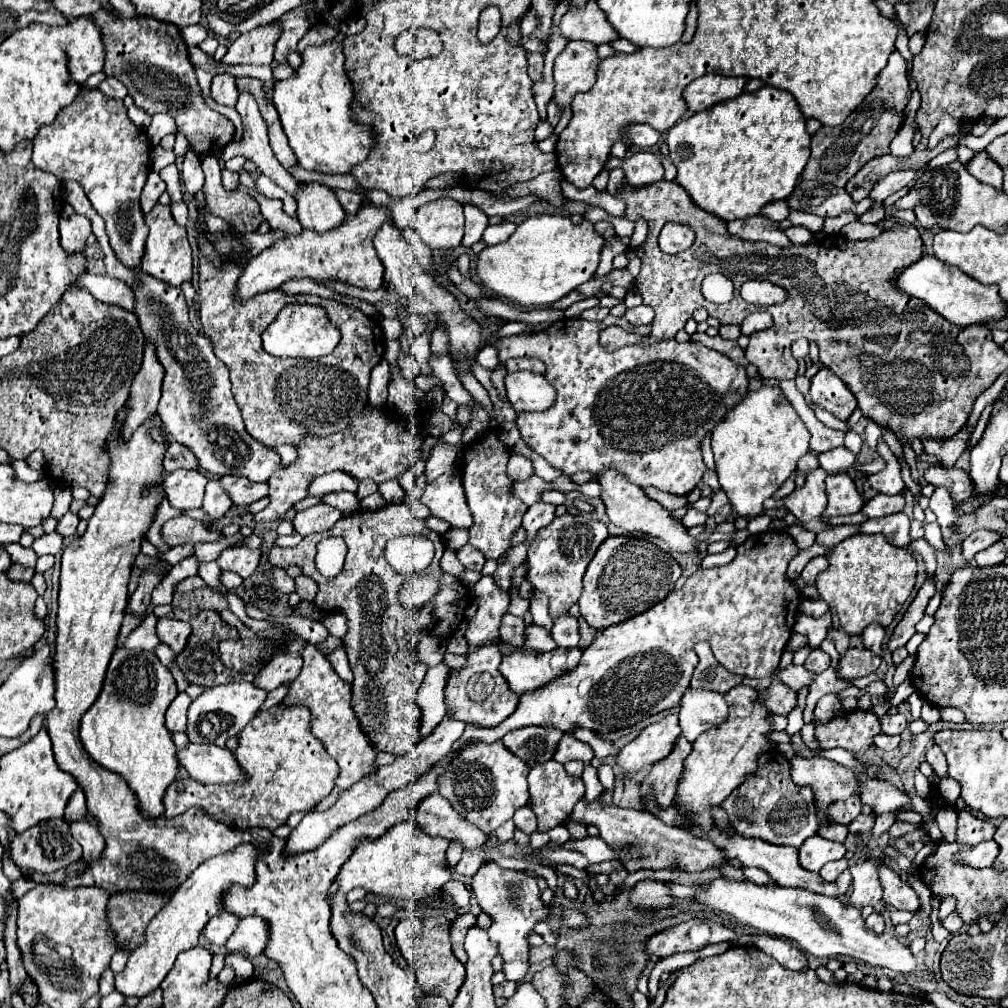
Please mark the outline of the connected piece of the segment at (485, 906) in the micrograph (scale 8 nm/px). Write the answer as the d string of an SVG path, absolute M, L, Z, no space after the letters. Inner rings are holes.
M490 861L490 863L482 865L480 871L472 877L472 893L478 901L478 905L482 907L482 911L492 917L488 935L490 935L490 941L494 941L498 945L498 953L504 959L502 971L504 971L506 979L520 983L530 967L528 937L534 933L536 923L550 919L548 905L542 903L542 899L540 899L536 879L528 873L502 869L494 861Z

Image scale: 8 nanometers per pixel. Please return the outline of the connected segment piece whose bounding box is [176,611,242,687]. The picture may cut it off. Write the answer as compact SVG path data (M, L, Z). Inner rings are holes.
M200 611L198 615L192 617L190 621L192 625L192 633L188 637L188 645L186 649L176 657L178 661L178 667L182 669L182 673L186 675L188 683L196 683L196 685L202 685L202 687L216 687L216 685L222 685L222 683L232 683L232 681L240 681L242 673L238 671L232 671L232 669L226 669L220 661L218 661L218 641L226 639L226 637L232 637L232 639L238 639L238 629L224 623L224 619L220 617L220 613L216 611Z

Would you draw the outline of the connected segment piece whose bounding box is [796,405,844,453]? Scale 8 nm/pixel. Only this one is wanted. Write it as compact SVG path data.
M798 405L796 413L800 415L806 429L810 431L810 449L814 453L824 453L824 451L844 445L844 433L828 429L824 423L820 423L808 405Z

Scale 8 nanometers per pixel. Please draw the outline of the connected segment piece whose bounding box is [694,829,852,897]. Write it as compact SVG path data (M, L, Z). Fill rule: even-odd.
M694 829L694 835L696 835L696 837L702 837L702 839L714 841L718 847L722 847L722 849L726 851L728 859L738 857L744 867L762 867L764 871L770 873L770 877L774 877L774 881L776 881L778 885L784 885L784 887L806 889L806 891L810 891L810 893L820 893L820 895L828 895L828 897L840 897L840 895L846 895L846 893L848 893L850 883L852 883L850 871L844 871L834 883L824 883L818 873L812 873L812 871L806 871L806 869L800 867L800 863L798 863L798 849L778 847L778 845L766 845L766 841L754 841L754 839L738 837L738 833L726 835L726 833L720 833L718 829L712 829L710 833L702 833L700 829Z

